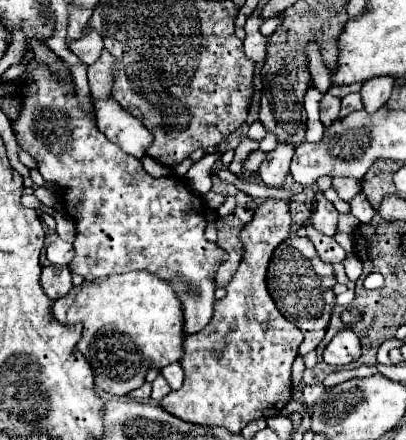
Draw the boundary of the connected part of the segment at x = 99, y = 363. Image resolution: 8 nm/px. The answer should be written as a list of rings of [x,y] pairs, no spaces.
[[[145,271],[83,281],[53,303],[53,315],[61,323],[83,323],[77,349],[91,363],[95,385],[111,395],[131,393],[145,383],[147,369],[161,369],[183,357],[181,301],[163,279]]]

